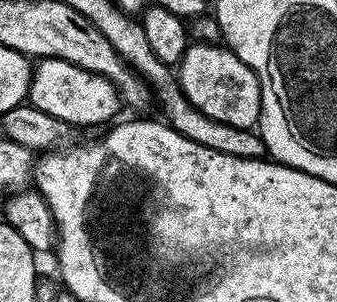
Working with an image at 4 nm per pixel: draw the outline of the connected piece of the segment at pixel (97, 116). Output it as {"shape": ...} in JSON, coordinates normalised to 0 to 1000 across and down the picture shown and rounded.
{"shape":[[[128,192],[98,222],[89,248],[86,348],[136,371],[172,397],[208,404],[228,424],[323,407],[356,354],[356,315],[335,272],[303,245],[276,245],[226,212],[202,212],[175,192]]]}

